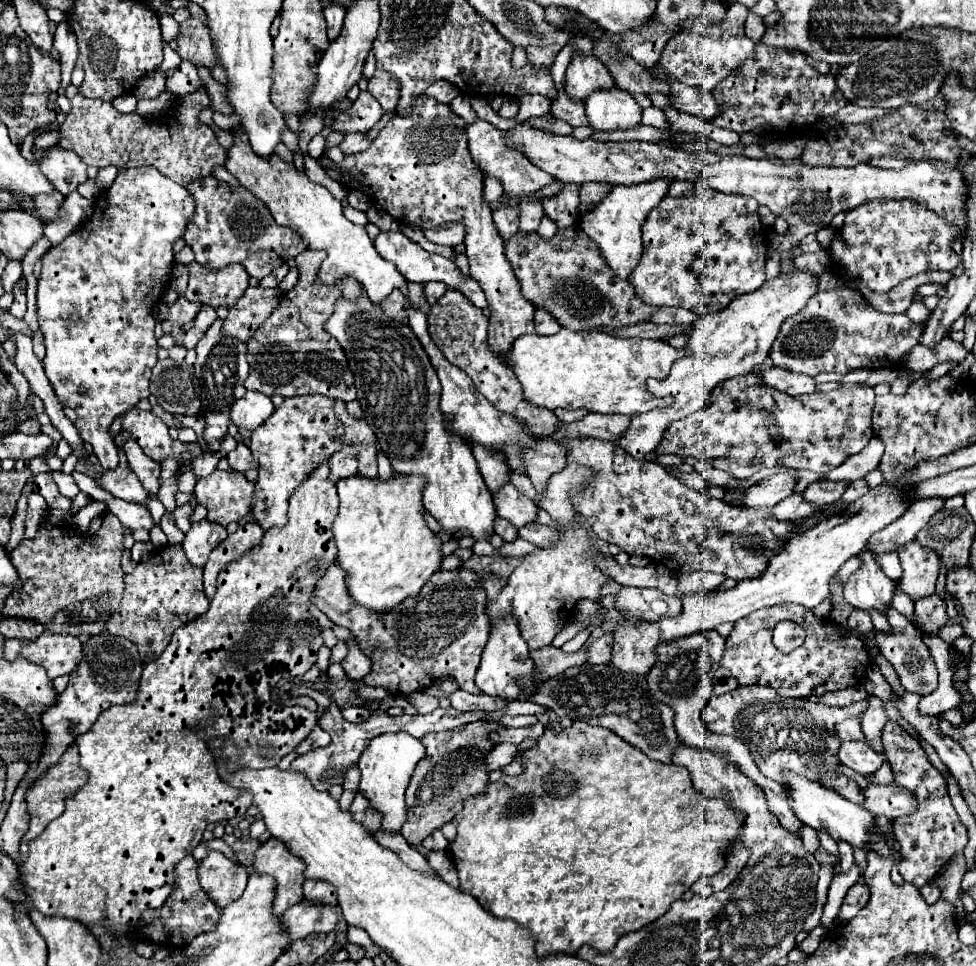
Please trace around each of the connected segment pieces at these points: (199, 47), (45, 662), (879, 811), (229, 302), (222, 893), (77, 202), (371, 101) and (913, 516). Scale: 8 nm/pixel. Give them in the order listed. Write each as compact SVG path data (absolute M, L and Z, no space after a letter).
M190 17L184 23L180 23L180 33L176 41L178 41L178 55L184 61L192 61L196 67L200 65L208 69L214 67L216 61L212 53L212 39L202 21Z
M42 633L36 641L4 639L4 659L28 659L46 669L48 679L70 675L82 659L82 643L74 635Z
M872 783L862 793L866 795L864 809L878 817L886 815L890 821L894 821L902 815L912 815L912 811L916 811L916 795L912 795L912 791L900 787L898 783L888 785Z
M192 261L186 289L188 301L198 301L210 307L232 307L248 289L248 273L240 265L228 265L220 271L210 271Z
M210 851L198 867L200 885L206 895L214 899L218 909L224 909L228 903L236 901L244 893L248 877L240 877L240 873L242 867L232 863L218 851Z
M72 191L62 203L58 219L45 225L44 235L50 240L51 247L55 247L64 240L64 237L75 231L82 221L90 217L92 217L92 201L82 197L78 191Z
M360 91L358 99L352 103L348 111L334 111L332 131L338 133L366 133L370 131L382 117L382 107L368 91Z
M920 499L916 501L900 519L896 519L892 525L878 531L868 547L876 553L888 553L896 551L900 545L914 541L918 531L944 507L944 499Z

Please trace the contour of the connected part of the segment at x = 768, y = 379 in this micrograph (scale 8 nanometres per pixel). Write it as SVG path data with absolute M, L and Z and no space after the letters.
M762 363L754 369L756 373L762 373L764 383L768 383L770 387L788 393L788 395L812 395L816 391L816 381L808 375L800 375L800 373L792 373L780 367L770 367L768 363Z

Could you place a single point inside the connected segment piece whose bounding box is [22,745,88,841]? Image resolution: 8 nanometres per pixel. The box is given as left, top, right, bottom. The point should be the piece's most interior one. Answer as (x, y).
(46, 797)

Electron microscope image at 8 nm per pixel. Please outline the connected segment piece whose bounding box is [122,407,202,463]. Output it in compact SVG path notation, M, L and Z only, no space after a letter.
M130 409L124 417L124 429L130 431L134 441L142 447L142 451L154 459L154 461L164 461L166 457L180 457L186 449L190 451L192 457L200 455L202 449L200 445L186 445L180 441L172 441L168 435L168 427L160 417L156 417L152 411L140 411L140 409Z

